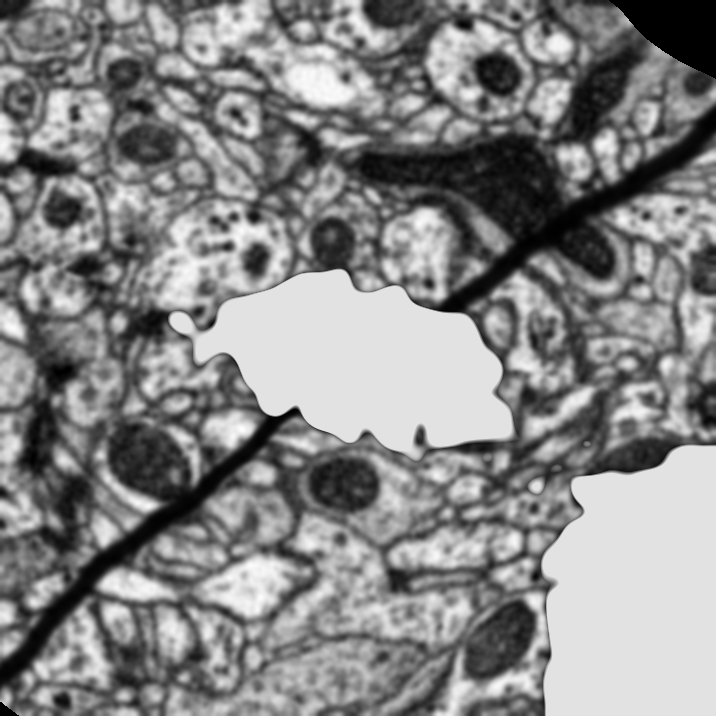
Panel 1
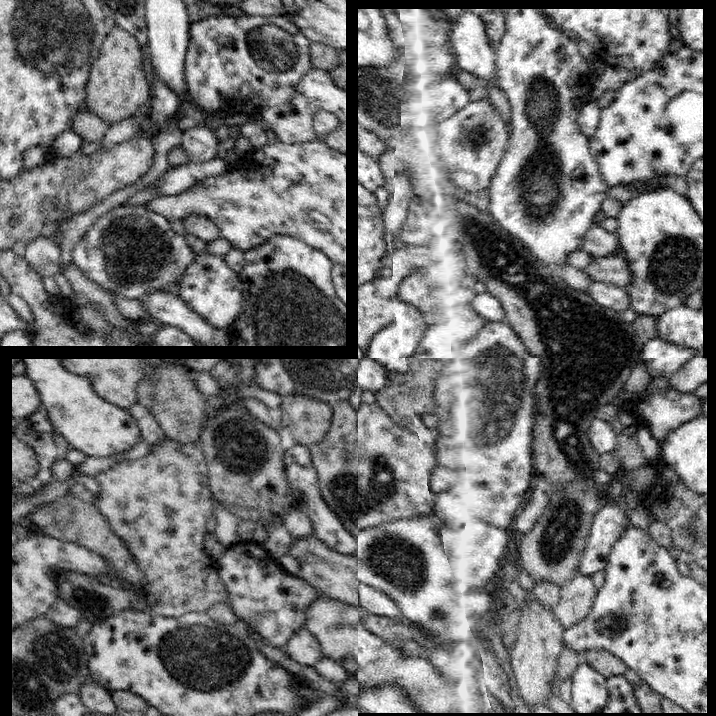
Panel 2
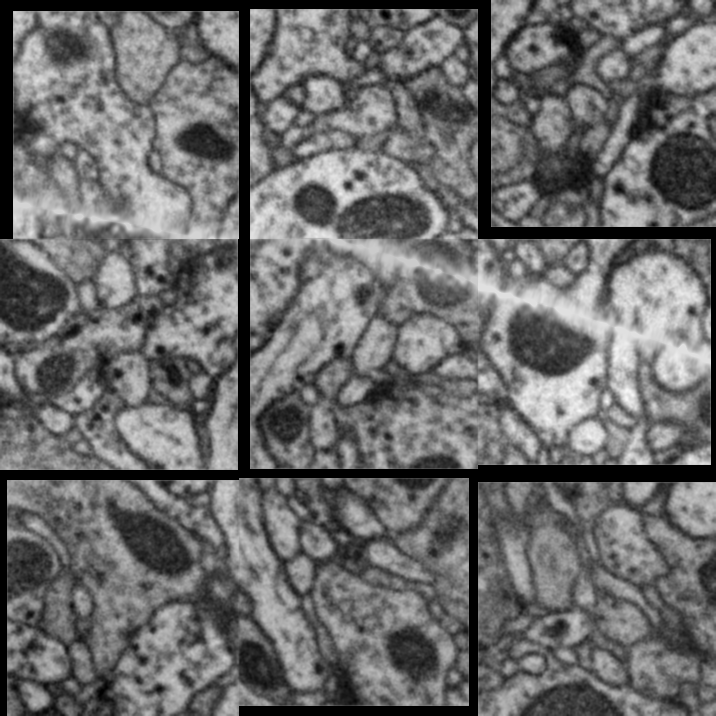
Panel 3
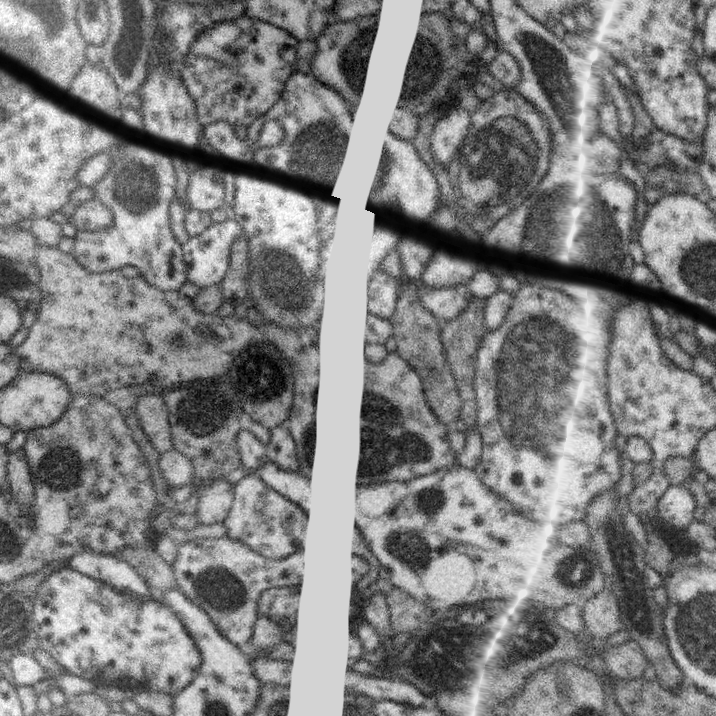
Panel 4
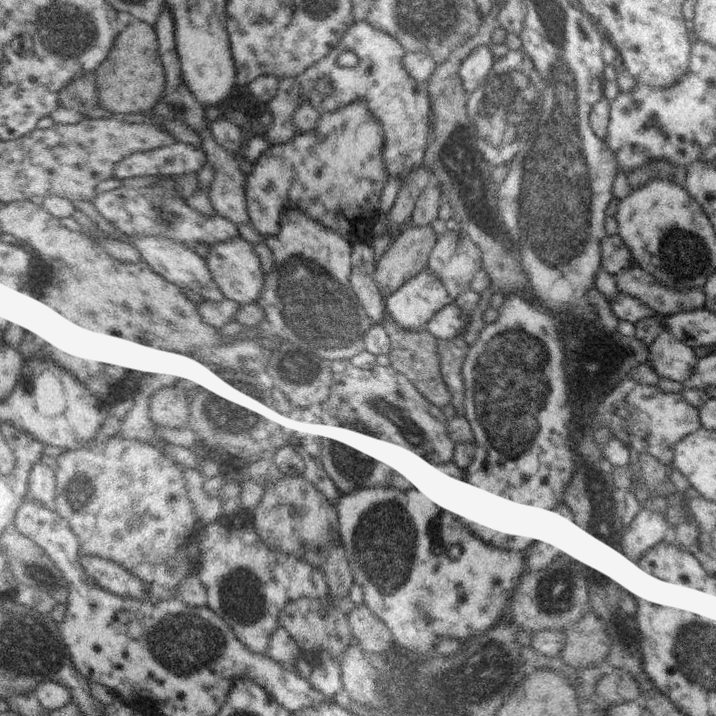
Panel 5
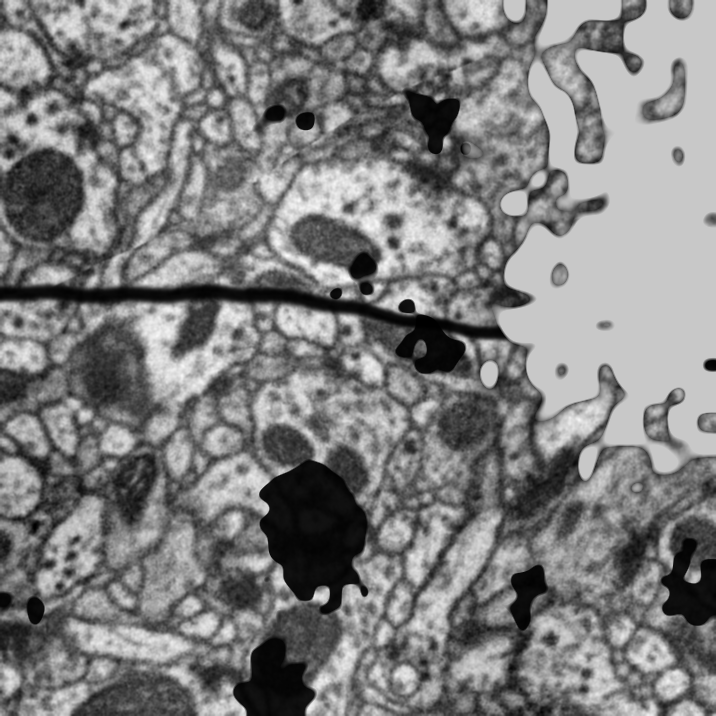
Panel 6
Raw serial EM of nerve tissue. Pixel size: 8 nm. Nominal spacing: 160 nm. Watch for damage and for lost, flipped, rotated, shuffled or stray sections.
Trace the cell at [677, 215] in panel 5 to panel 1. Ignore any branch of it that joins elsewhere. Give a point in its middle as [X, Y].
[479, 67]

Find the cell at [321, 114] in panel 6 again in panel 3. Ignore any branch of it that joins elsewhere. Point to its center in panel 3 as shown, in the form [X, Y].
[374, 111]

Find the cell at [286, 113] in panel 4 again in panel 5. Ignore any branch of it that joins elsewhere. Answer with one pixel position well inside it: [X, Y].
[405, 110]

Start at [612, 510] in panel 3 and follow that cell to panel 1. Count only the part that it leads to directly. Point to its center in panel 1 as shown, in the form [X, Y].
[713, 241]

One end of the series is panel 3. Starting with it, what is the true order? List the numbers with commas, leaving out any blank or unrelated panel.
3, 6, 1, 2, 5, 4

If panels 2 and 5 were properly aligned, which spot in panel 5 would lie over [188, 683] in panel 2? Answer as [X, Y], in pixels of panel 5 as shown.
[173, 673]

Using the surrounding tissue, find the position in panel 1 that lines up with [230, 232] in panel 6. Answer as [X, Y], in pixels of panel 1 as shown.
[299, 173]

